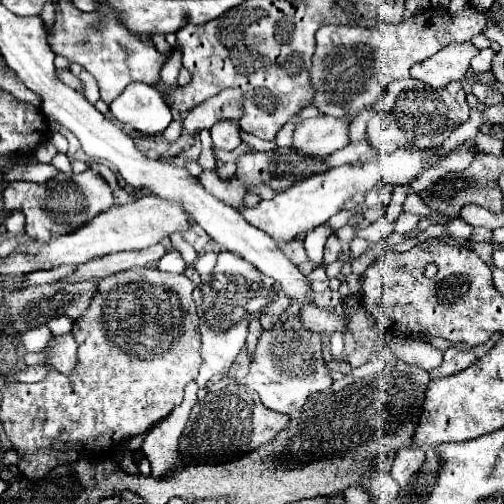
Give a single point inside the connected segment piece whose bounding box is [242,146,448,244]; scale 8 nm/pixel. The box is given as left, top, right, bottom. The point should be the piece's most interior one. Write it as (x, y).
(309, 203)

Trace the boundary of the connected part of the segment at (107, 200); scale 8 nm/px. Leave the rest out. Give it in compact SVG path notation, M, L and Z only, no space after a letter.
M60 172L42 184L28 182L28 180L10 182L4 190L4 204L6 208L20 210L26 216L24 232L30 240L48 244L62 234L72 234L72 230L82 228L86 222L106 212L112 206L112 192L102 178L100 178L100 186L96 186L94 190L72 182L72 178L66 178L66 174Z

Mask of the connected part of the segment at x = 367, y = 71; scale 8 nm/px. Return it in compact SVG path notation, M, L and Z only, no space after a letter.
M466 8L464 14L452 16L450 12L438 12L438 10L426 10L414 16L414 20L402 20L400 24L378 24L374 28L360 28L360 26L322 26L316 34L316 52L312 58L312 82L316 86L314 94L314 106L328 116L346 116L354 118L362 108L374 104L390 82L406 78L406 76L394 76L394 70L408 72L416 62L422 62L442 50L444 46L452 42L470 42L472 36L484 32L486 28L486 16L478 12L476 8Z

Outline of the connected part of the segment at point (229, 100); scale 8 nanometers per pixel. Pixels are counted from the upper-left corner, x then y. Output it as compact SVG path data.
M228 88L222 90L222 94L216 94L214 98L202 102L200 106L192 108L182 122L182 136L172 142L170 150L164 156L178 156L184 148L192 146L192 134L196 134L198 130L210 130L214 126L214 122L218 120L234 120L238 122L244 116L244 96L240 90Z

